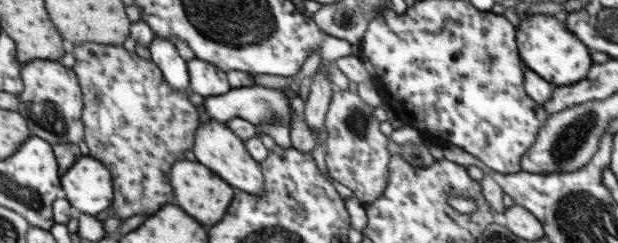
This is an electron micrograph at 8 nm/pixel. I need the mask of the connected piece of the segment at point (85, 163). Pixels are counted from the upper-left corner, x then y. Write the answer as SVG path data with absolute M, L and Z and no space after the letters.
M89 154L82 155L74 163L61 179L65 197L74 211L96 216L112 204L111 173L101 160Z

